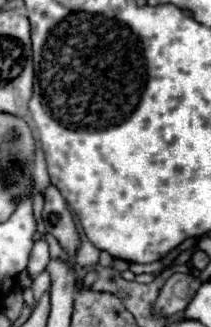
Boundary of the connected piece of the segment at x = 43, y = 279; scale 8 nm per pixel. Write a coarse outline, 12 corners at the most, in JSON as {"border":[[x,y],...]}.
{"border":[[47,270],[33,280],[33,294],[35,300],[41,298],[41,294],[51,284]]}

